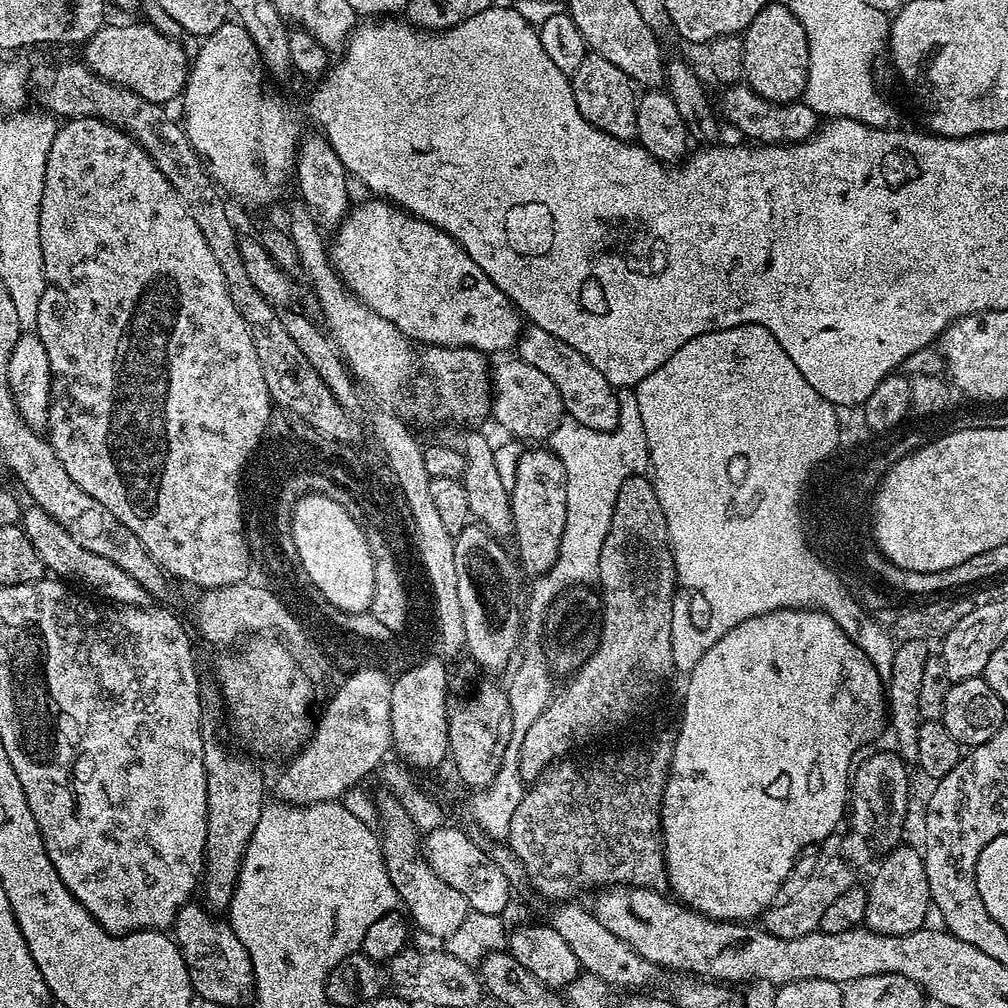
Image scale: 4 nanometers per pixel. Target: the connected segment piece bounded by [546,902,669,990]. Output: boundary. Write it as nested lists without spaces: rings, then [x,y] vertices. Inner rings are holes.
[[[556,902],[551,908],[552,913],[546,916],[547,923],[558,930],[559,936],[570,945],[570,950],[574,950],[574,958],[578,958],[584,972],[594,974],[616,990],[648,990],[651,984],[657,984],[660,988],[667,986],[669,973],[665,969],[654,962],[646,962],[646,958],[642,958],[642,954],[635,952],[629,944],[614,938],[614,934],[610,934],[610,930],[606,930],[587,907],[579,908],[576,902]]]

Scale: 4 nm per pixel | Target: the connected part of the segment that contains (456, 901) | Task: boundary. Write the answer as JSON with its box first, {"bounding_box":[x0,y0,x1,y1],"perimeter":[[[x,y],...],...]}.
{"bounding_box":[378,794,470,942],"perimeter":[[[385,794],[384,797],[379,797],[378,816],[382,824],[384,820],[384,832],[379,833],[380,849],[384,855],[384,865],[391,891],[393,893],[396,891],[397,898],[404,903],[403,911],[407,919],[415,927],[417,924],[426,935],[433,936],[439,942],[446,941],[448,936],[454,934],[462,922],[465,922],[469,914],[470,909],[466,898],[462,898],[462,894],[458,894],[454,886],[446,886],[446,882],[442,882],[438,874],[434,874],[434,870],[423,855],[418,854],[416,840],[418,829],[412,823],[408,811],[400,805],[400,801],[395,796]]]}

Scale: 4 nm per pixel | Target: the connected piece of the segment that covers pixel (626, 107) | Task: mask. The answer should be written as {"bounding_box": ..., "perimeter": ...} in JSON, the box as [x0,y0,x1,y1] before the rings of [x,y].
{"bounding_box":[570,54,638,141],"perimeter":[[[588,54],[570,79],[574,90],[574,102],[578,102],[578,110],[582,118],[590,122],[590,126],[598,126],[598,130],[619,140],[631,141],[635,137],[638,92],[632,79],[622,74],[622,70],[614,66],[614,62],[606,62],[606,58]]]}

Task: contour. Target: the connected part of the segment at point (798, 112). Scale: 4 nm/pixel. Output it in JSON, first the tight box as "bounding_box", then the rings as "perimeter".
{"bounding_box":[718,82,821,144],"perimeter":[[[741,82],[725,87],[718,100],[718,112],[725,121],[729,120],[744,136],[749,136],[749,141],[760,144],[800,144],[809,140],[820,127],[821,117],[816,115],[810,106],[803,102],[791,104],[774,104],[771,100],[762,98],[747,83]]]}

